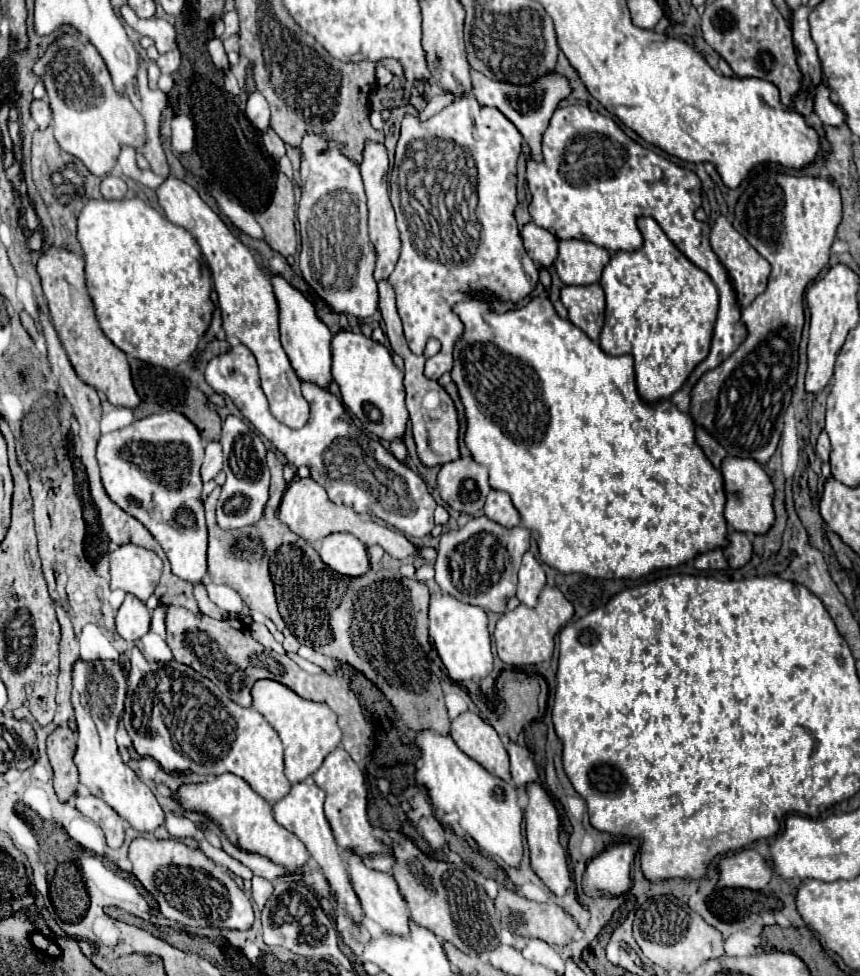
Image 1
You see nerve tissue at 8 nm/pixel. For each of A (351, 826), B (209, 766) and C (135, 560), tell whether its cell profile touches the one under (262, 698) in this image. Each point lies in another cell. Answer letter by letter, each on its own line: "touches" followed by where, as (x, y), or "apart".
A: touches (323, 760)
B: touches (279, 739)
C: apart

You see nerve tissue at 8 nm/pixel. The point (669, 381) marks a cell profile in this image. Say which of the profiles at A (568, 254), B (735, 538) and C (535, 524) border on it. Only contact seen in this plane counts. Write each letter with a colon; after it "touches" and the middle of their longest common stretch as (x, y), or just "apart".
A: touches (604, 267)
B: apart
C: touches (634, 374)

